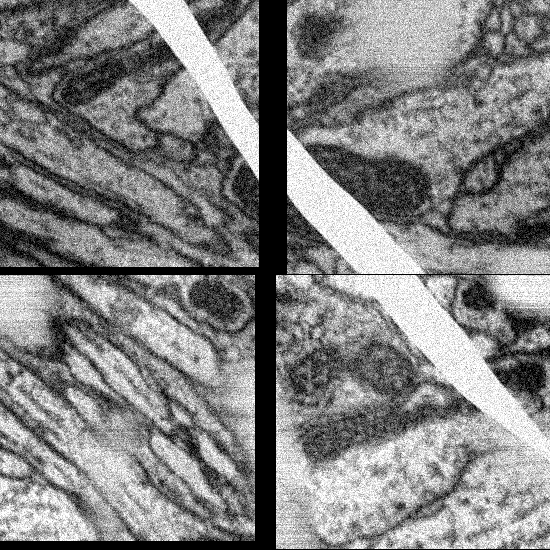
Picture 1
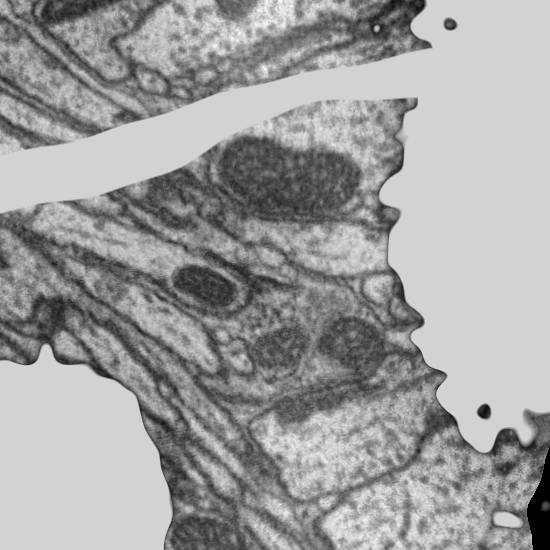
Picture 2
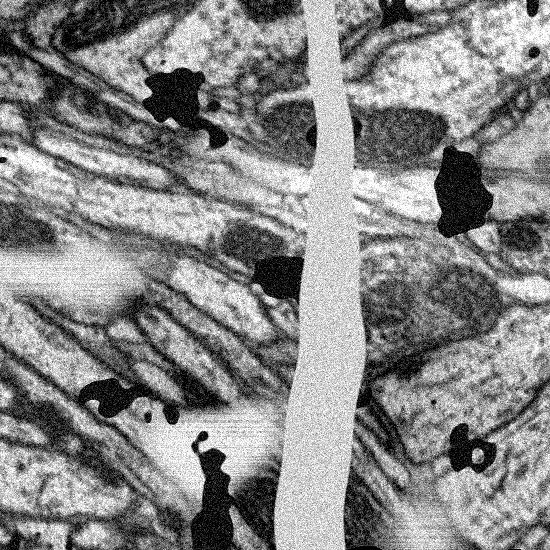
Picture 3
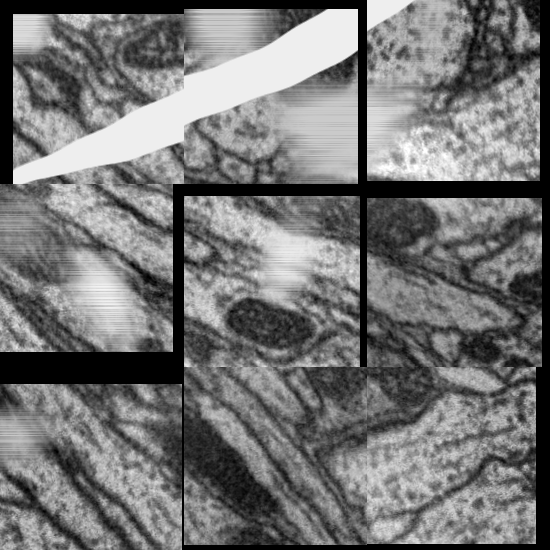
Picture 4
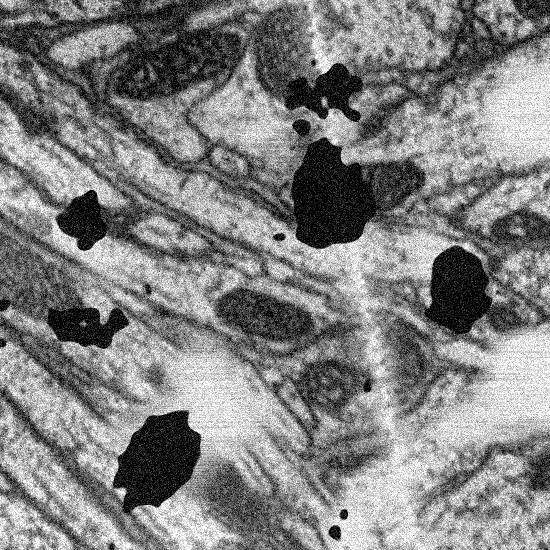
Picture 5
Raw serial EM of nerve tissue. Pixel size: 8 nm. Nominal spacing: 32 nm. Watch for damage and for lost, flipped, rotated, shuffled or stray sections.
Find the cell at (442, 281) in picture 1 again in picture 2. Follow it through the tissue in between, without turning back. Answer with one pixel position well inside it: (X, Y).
(379, 287)

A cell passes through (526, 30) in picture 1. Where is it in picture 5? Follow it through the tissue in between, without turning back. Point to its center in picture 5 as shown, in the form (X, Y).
(479, 31)

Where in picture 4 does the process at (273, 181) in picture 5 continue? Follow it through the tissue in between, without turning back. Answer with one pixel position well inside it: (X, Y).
(269, 179)

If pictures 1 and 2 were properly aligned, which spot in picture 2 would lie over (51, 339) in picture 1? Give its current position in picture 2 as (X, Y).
(33, 312)

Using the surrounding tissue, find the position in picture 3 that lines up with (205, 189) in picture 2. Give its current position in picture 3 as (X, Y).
(244, 146)

